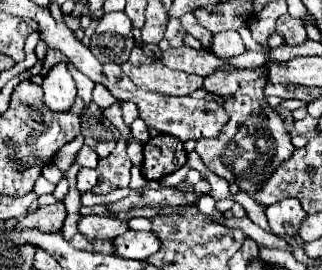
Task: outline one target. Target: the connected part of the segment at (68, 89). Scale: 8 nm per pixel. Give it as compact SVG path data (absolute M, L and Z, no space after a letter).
M56 64L50 68L42 82L44 106L52 112L68 112L76 98L76 84L70 76L66 64Z

